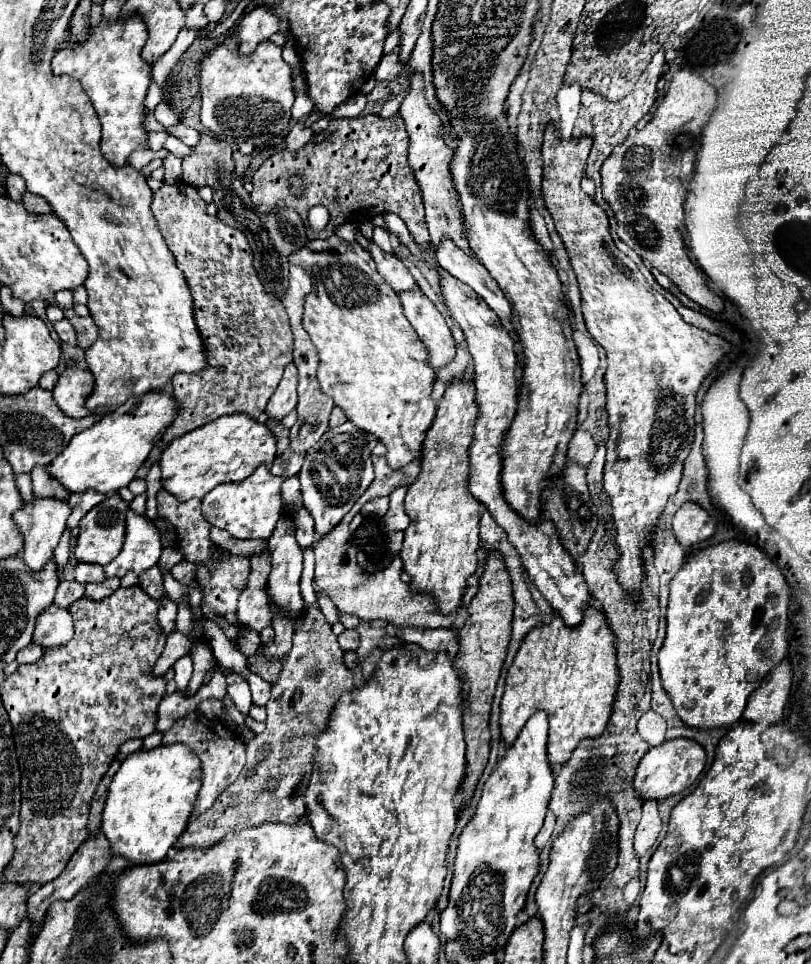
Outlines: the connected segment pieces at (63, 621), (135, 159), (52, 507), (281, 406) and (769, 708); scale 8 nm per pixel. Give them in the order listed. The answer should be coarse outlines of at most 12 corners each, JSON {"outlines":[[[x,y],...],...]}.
{"outlines":[[[69,610],[39,614],[33,642],[59,648],[73,638]],[[165,148],[154,152],[135,150],[129,156],[129,164],[135,170],[145,168],[155,158],[164,159],[168,154]],[[33,498],[13,514],[23,562],[41,570],[71,514],[67,502]],[[297,368],[285,374],[265,414],[281,420],[297,406]],[[785,658],[749,696],[743,720],[777,722],[787,704]]]}

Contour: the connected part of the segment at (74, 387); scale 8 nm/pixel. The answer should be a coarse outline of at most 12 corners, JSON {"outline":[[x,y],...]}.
{"outline":[[71,368],[59,376],[53,398],[71,418],[89,414],[93,390],[89,370]]}

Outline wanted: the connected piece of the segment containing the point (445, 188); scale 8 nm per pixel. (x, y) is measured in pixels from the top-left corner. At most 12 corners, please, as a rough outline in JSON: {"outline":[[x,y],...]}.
{"outline":[[397,46],[373,78],[409,82],[401,118],[409,168],[423,190],[431,246],[471,252],[453,188],[453,148],[425,100],[421,72]]}

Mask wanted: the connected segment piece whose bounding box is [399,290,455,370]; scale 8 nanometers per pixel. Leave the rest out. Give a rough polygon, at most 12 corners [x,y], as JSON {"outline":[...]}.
{"outline":[[421,290],[399,298],[435,370],[455,358],[443,316]]}

